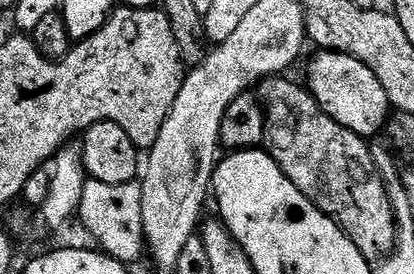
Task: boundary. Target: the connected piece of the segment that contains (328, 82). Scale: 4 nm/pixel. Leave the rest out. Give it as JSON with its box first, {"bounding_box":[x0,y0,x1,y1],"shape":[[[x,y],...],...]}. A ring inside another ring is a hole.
{"bounding_box":[307,50,391,140],"shape":[[[321,50],[313,58],[313,63],[309,66],[309,82],[307,89],[312,94],[314,100],[342,126],[344,130],[355,132],[366,140],[372,139],[372,134],[377,134],[386,129],[391,117],[391,107],[389,97],[379,84],[375,72],[367,68],[355,56],[350,54],[340,54],[334,50]]]}

